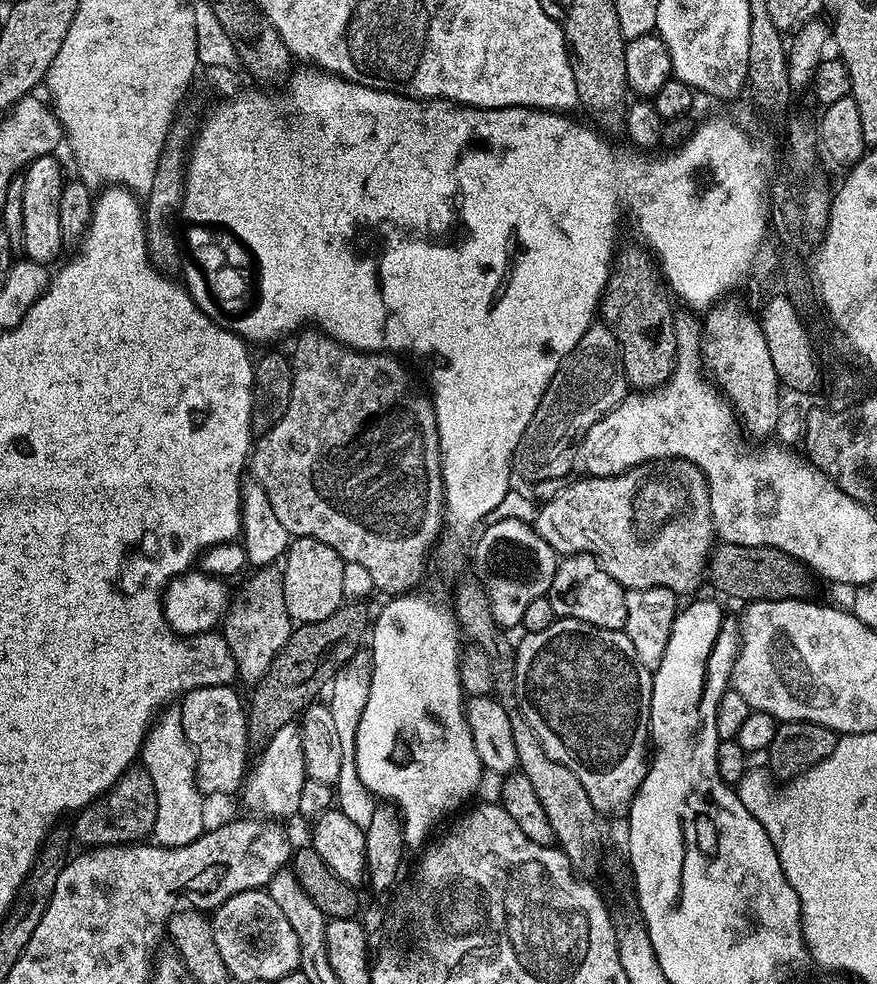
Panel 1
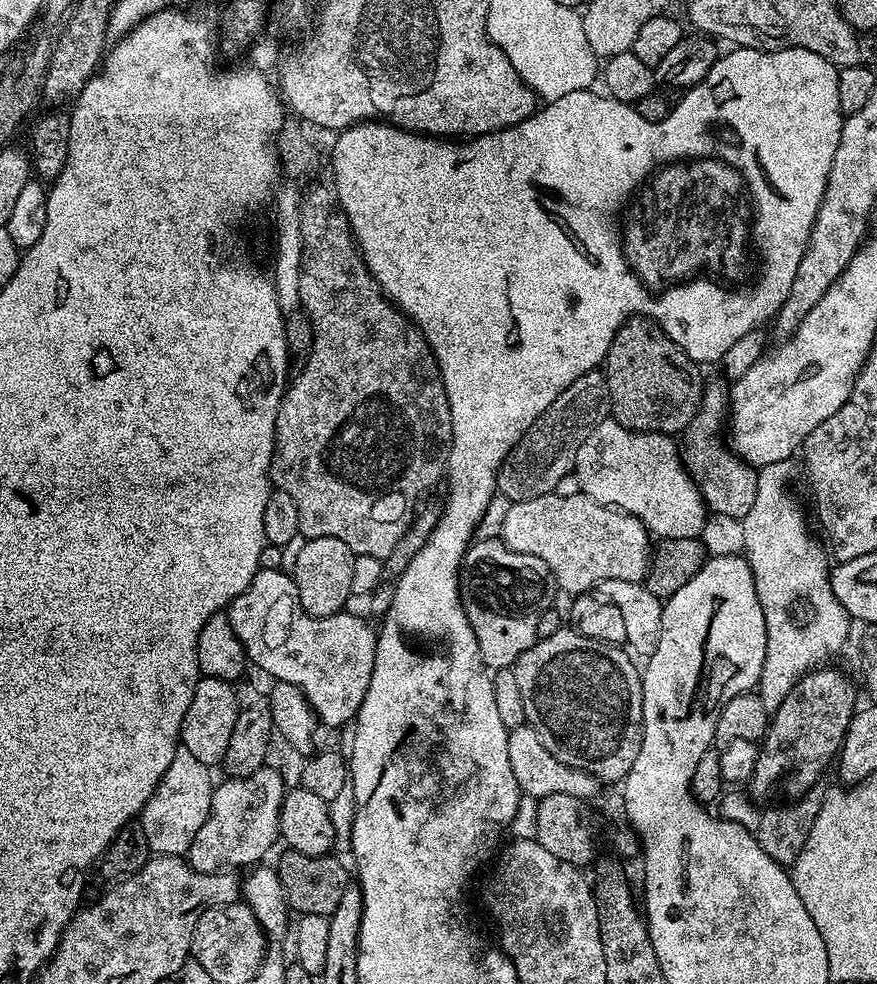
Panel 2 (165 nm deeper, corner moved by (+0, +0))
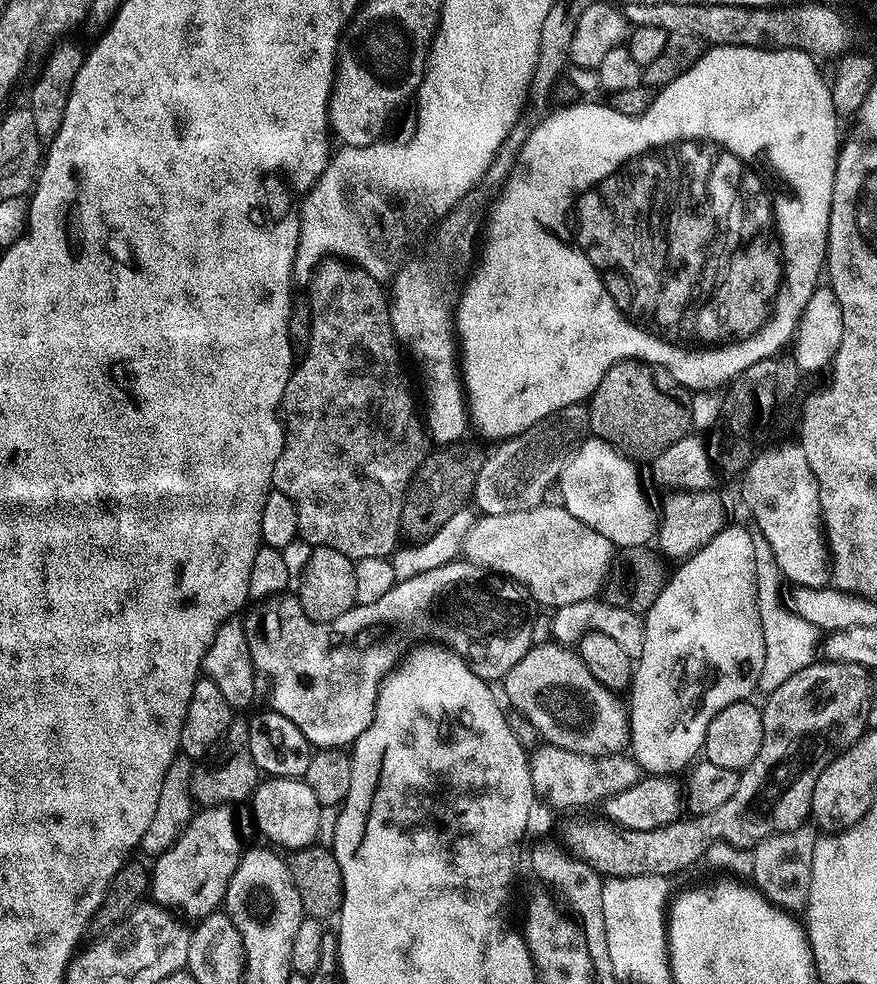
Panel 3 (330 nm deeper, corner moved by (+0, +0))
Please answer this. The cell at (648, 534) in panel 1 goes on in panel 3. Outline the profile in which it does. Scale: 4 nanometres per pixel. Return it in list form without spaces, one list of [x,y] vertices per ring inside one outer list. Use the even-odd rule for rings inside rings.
[[[541,506],[538,508],[532,508],[531,510],[515,512],[514,514],[502,514],[501,516],[481,515],[472,527],[468,529],[468,533],[465,535],[462,556],[467,563],[475,566],[477,569],[491,570],[493,573],[499,574],[507,579],[515,580],[517,584],[521,584],[522,587],[526,589],[529,597],[531,597],[537,605],[539,605],[538,603],[545,604],[545,606],[543,606],[545,609],[555,610],[562,606],[570,606],[570,602],[591,600],[601,591],[601,589],[603,589],[604,582],[608,579],[608,570],[614,563],[614,557],[612,557],[612,552],[614,553],[614,545],[606,538],[602,538],[602,534],[598,534],[593,528],[586,526],[582,522],[578,522],[578,520],[567,512],[563,506],[555,506],[556,508],[548,507],[549,506]]]

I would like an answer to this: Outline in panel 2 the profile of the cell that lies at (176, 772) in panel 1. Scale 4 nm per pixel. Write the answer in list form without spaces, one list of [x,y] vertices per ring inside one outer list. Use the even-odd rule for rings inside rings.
[[[177,745],[174,758],[167,767],[166,774],[160,779],[159,786],[152,793],[140,815],[140,827],[146,834],[151,853],[161,856],[181,856],[187,853],[212,808],[214,779],[212,780],[210,772],[212,770],[209,765],[200,762],[184,745]]]

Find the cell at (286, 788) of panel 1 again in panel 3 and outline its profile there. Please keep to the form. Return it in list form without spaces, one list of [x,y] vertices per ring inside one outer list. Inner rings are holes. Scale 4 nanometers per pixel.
[[[228,806],[197,811],[177,840],[155,857],[156,865],[151,865],[150,868],[150,896],[159,907],[176,914],[181,912],[182,915],[189,916],[192,922],[199,922],[204,916],[217,911],[223,905],[226,886],[242,852],[240,836],[236,833],[236,820],[232,817],[232,812],[233,809]]]

